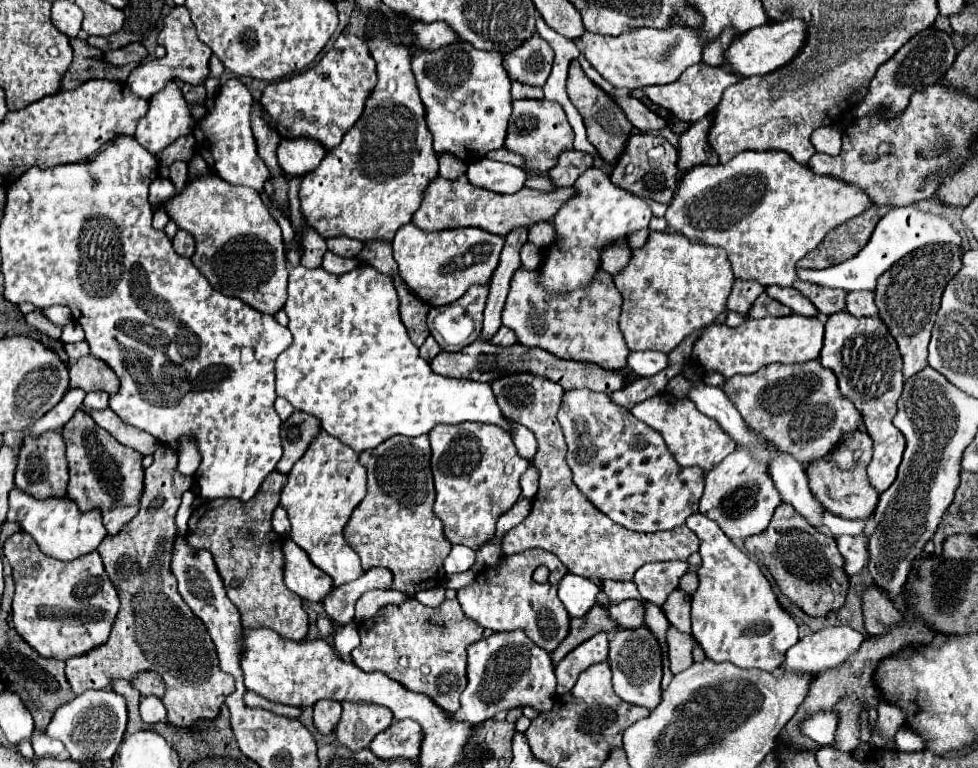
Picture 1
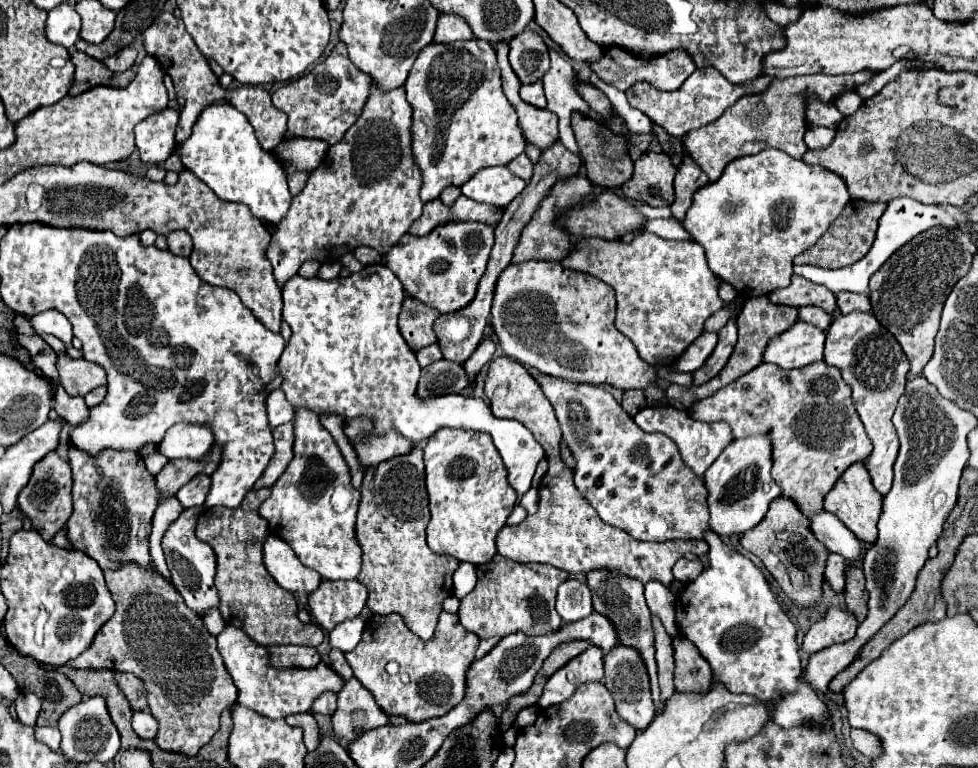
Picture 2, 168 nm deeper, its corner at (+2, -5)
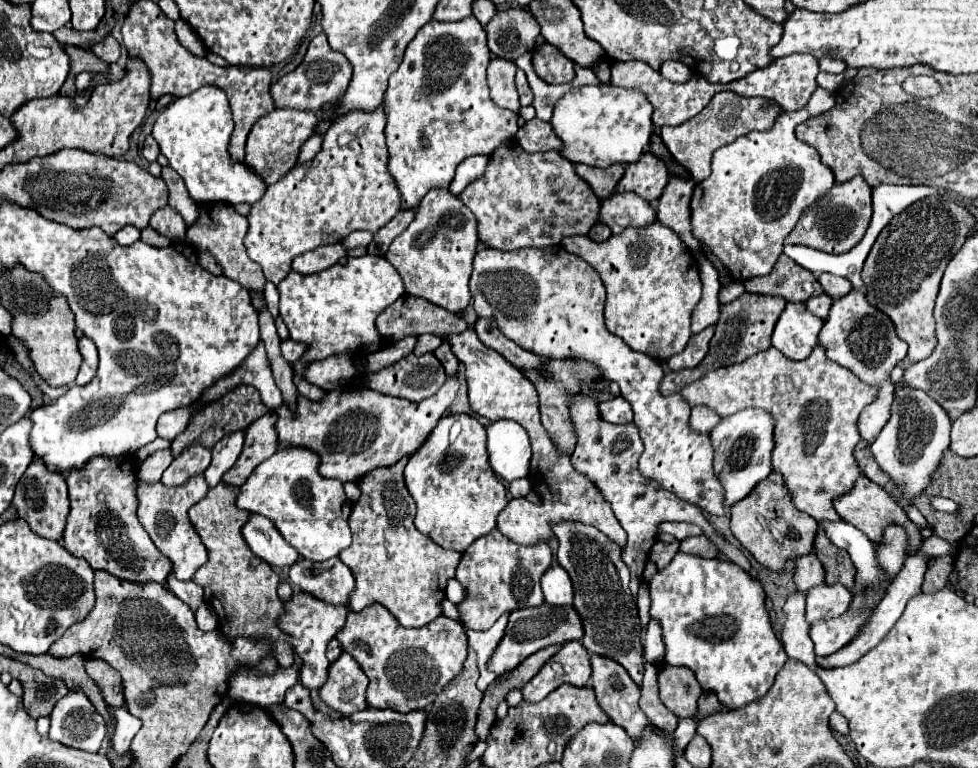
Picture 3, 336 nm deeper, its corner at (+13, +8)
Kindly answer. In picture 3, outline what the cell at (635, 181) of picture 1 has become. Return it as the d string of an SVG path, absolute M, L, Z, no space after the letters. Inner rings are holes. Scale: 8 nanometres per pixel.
M643 153L641 159L625 167L625 175L617 187L619 193L637 193L647 201L655 201L663 195L667 185L667 167L651 153Z

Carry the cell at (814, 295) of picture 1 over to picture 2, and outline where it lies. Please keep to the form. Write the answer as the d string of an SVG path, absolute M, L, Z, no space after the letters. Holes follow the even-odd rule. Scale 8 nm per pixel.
M792 276L792 284L788 288L774 290L768 298L776 304L794 306L794 308L820 306L828 314L834 314L834 310L836 310L836 296L828 288L814 284L814 282L808 282L800 276Z

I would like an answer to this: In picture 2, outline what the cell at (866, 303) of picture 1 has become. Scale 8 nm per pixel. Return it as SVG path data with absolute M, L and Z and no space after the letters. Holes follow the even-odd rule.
M840 292L836 294L838 298L838 308L842 314L850 314L854 310L860 312L870 312L870 300L866 294L852 294L852 292Z

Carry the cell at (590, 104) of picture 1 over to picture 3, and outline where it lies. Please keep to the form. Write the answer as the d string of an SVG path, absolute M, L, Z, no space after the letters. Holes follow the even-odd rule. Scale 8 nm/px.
M575 165L577 175L581 175L589 187L593 189L593 193L603 201L609 199L615 193L615 187L619 183L619 179L623 177L623 165L613 165L607 169L597 169L597 167L589 167L589 165Z

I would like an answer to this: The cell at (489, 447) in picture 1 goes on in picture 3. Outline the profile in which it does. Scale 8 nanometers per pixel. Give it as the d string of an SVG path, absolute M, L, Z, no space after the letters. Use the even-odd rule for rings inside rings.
M469 415L441 417L429 439L409 457L405 485L415 499L415 527L443 549L463 553L475 539L497 525L497 515L507 507L505 485L495 477L487 455L485 427Z

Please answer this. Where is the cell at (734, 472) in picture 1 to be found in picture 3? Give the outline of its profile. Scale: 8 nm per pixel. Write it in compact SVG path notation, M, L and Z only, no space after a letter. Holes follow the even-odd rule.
M741 409L729 417L723 417L711 431L711 443L715 449L715 475L725 487L727 507L749 495L749 491L773 471L771 465L771 451L775 447L773 429L775 419L773 415L769 415L769 411Z

